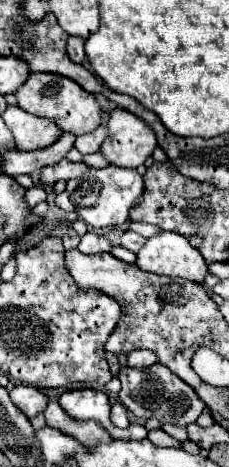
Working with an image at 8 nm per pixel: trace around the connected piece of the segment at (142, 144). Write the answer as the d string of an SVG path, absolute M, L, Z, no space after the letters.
M114 109L108 121L108 137L100 153L110 165L136 169L152 155L156 145L154 131L150 131L142 119L122 109Z

